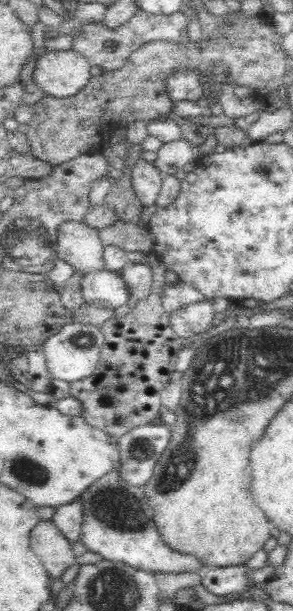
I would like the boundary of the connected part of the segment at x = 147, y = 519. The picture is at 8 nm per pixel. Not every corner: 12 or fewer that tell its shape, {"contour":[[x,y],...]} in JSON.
{"contour":[[103,475],[76,500],[80,541],[150,573],[204,573],[162,541],[144,488]]}

